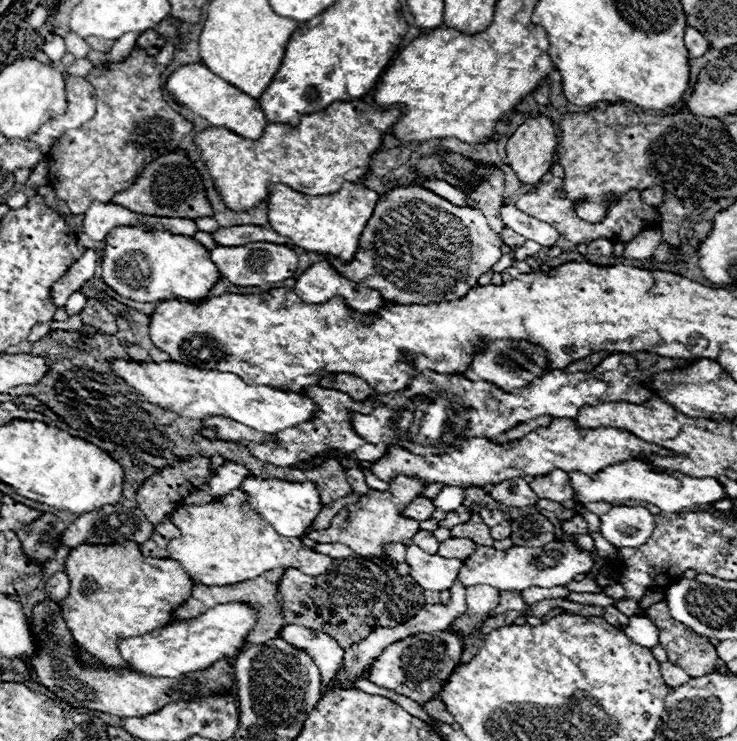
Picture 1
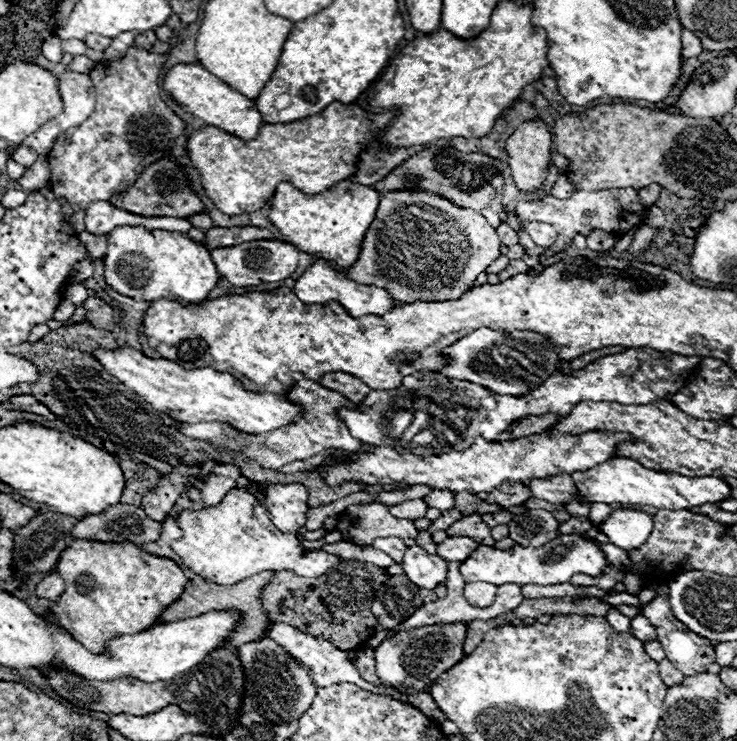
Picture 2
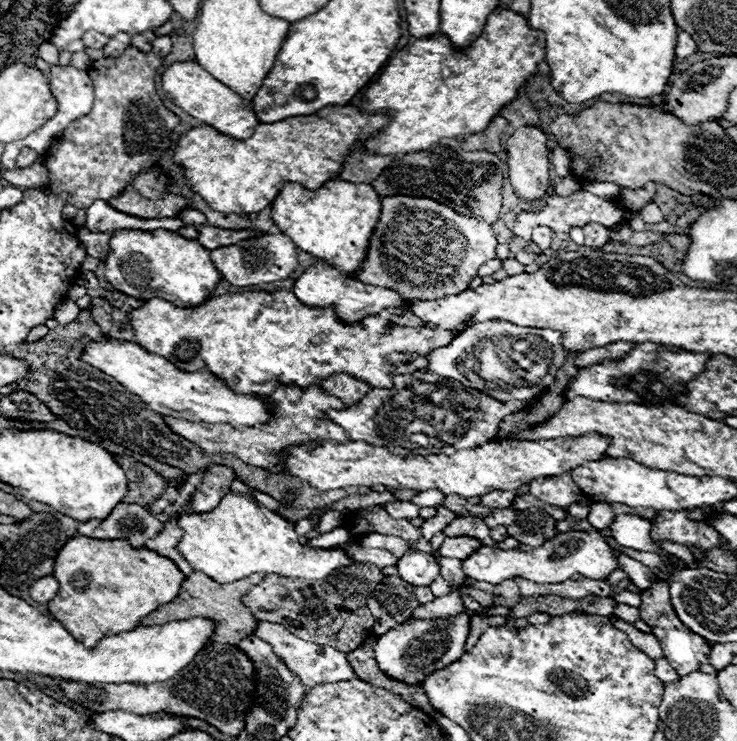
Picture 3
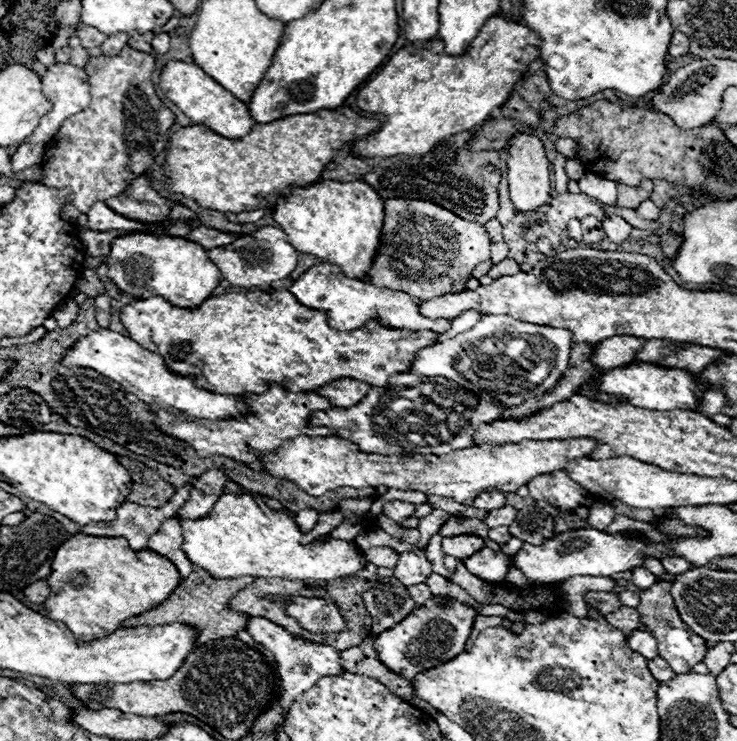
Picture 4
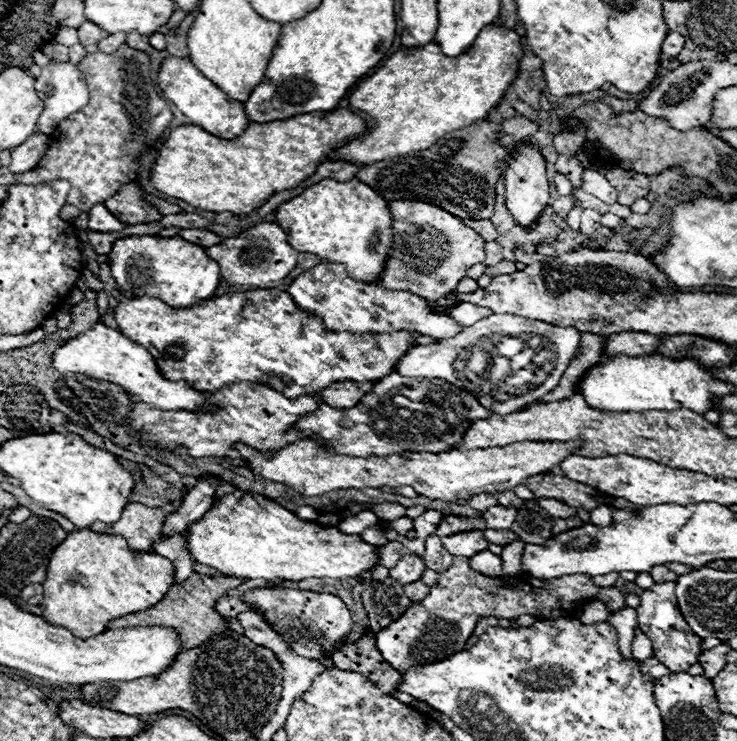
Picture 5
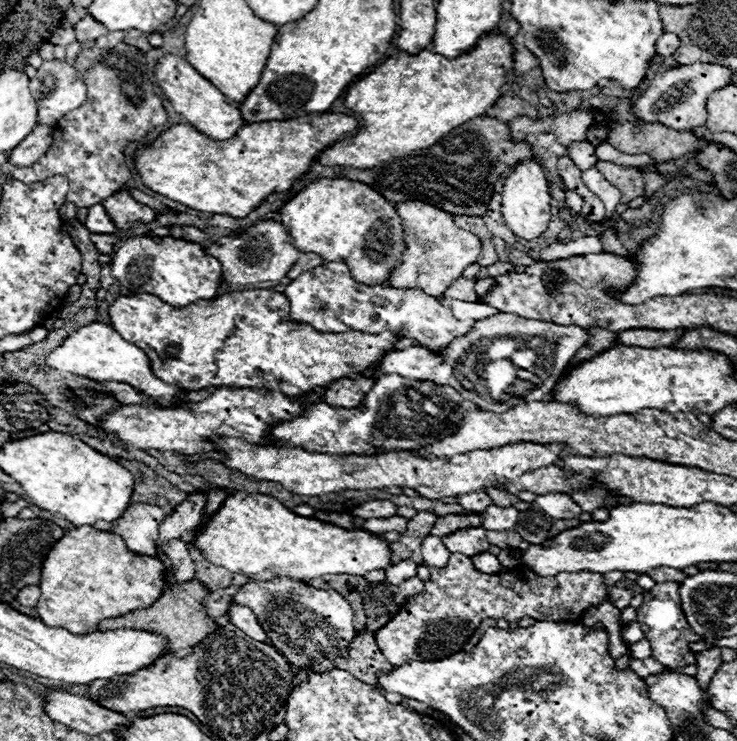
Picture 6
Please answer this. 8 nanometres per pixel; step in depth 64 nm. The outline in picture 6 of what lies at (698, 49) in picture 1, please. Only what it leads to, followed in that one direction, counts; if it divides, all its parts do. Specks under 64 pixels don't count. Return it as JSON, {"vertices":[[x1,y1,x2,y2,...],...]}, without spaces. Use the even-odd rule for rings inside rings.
{"vertices":[[664,32,664,34,656,40,656,54,658,54,658,56,672,56,678,46,680,46,678,36,672,34,672,32]]}

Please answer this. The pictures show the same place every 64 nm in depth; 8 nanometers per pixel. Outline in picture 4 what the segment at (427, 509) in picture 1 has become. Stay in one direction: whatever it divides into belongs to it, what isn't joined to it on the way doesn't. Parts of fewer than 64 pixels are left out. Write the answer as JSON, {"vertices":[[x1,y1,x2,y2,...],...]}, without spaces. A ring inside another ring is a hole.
{"vertices":[[400,500,386,502,384,508,382,508,382,514,386,514,388,518,392,518,394,522,400,522,400,520,404,520,404,518,410,518,412,512,414,512,414,504,400,502]]}

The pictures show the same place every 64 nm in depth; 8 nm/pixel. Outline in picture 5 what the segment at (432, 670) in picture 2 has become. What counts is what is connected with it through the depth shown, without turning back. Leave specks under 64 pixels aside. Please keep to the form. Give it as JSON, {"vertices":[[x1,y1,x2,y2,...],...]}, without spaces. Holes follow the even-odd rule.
{"vertices":[[456,556,446,572,438,572,438,582,436,586,430,586,430,594,424,600,414,602,396,622,392,622,392,626,388,626,388,630,380,630,380,634,376,634,376,646,394,670,404,672,408,666,434,664,464,650,466,640,484,616,508,620,523,614,542,620,568,618,576,614,578,606,592,600,598,592,600,588,588,574,570,574,552,580,538,580,530,574,522,574,518,578,490,578,472,570,468,558]]}

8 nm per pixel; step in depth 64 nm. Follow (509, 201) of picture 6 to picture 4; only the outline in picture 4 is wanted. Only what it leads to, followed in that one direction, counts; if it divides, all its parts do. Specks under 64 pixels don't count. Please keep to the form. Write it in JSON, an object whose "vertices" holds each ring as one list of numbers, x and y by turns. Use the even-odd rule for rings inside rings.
{"vertices":[[516,134,508,144,508,190,516,212,534,212,548,204,550,196,550,162,544,154,542,142,532,134]]}

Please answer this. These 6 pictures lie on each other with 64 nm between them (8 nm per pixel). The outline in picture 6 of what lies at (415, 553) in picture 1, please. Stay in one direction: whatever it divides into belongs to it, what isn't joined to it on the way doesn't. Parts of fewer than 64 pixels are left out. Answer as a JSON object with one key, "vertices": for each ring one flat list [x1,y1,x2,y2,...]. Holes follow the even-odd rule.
{"vertices":[[398,562,398,564,392,564,386,570,386,582,388,584,400,584,400,582,416,576,416,568,418,566,414,562]]}

